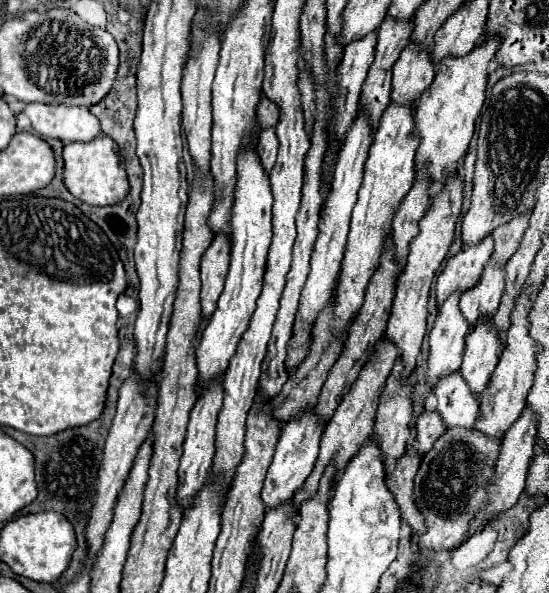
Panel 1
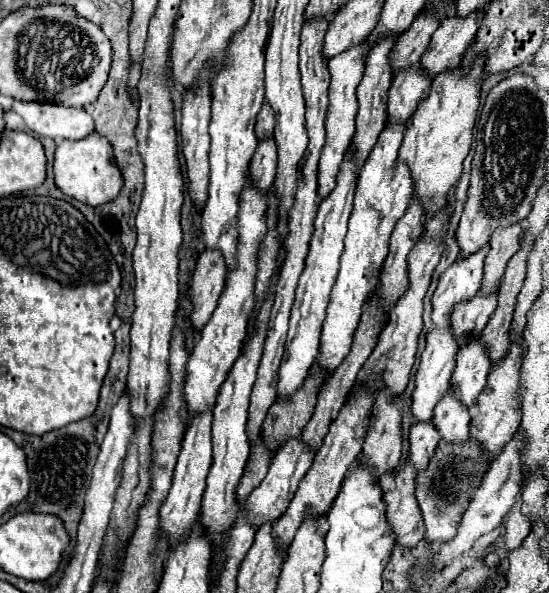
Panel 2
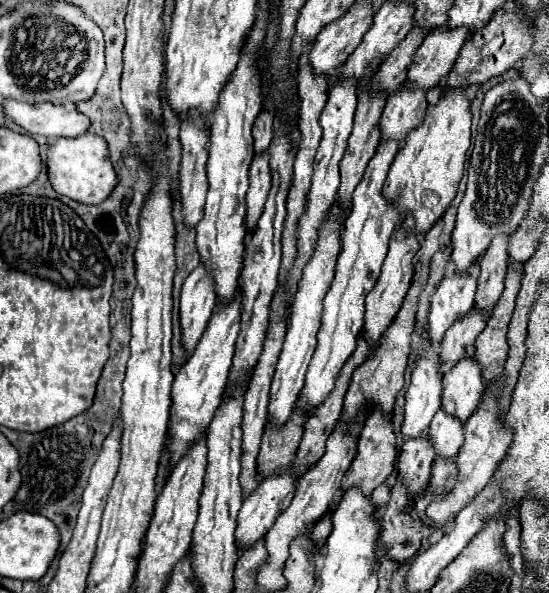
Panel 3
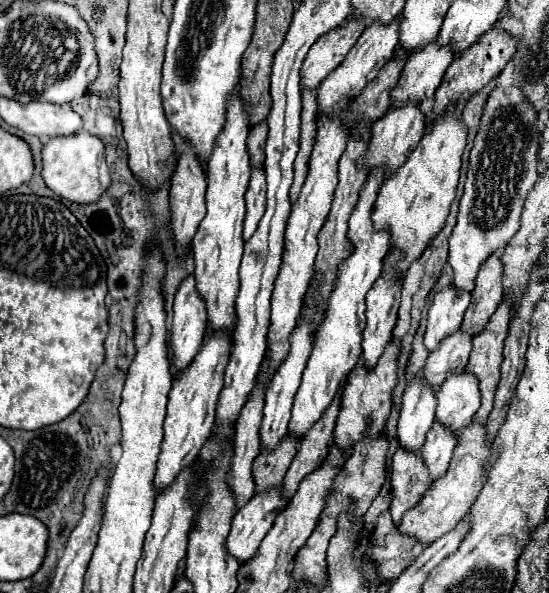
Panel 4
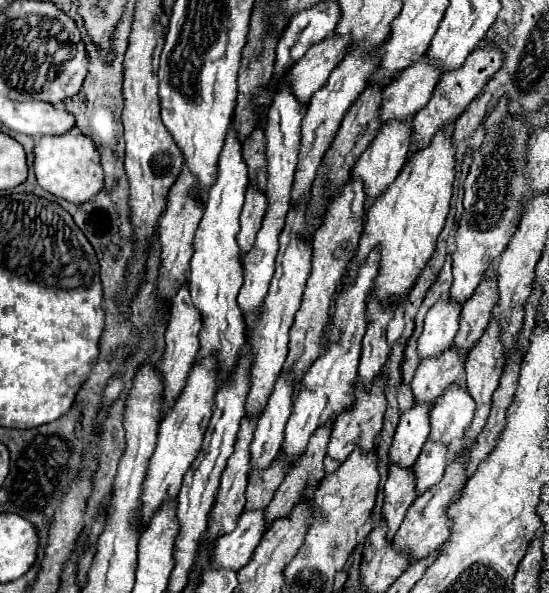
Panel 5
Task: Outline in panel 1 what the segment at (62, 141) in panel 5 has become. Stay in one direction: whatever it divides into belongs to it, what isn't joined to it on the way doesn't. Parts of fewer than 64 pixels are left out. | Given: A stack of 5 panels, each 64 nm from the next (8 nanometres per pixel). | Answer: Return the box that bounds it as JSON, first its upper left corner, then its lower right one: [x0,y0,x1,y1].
[64,134,130,206]

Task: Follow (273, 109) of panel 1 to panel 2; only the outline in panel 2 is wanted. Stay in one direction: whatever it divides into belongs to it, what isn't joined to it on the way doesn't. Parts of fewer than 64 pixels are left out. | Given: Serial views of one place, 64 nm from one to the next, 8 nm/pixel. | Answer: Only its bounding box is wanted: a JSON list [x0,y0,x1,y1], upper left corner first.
[256,100,276,136]

